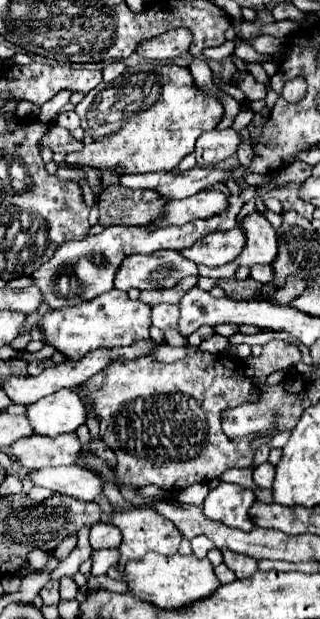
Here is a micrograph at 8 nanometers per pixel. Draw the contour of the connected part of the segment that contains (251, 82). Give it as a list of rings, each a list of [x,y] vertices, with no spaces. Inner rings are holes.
[[[236,73],[234,79],[240,81],[240,89],[246,93],[248,101],[258,101],[258,99],[264,99],[266,97],[266,87],[262,83],[258,83],[250,73]]]

